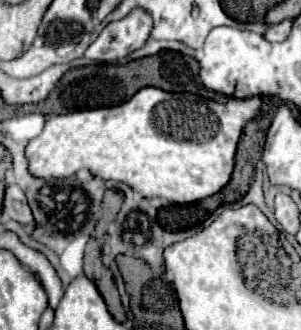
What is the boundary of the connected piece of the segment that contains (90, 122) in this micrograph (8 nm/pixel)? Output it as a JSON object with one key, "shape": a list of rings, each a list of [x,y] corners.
{"shape":[[[143,88],[131,100],[95,110],[79,110],[49,116],[43,132],[25,148],[29,172],[37,178],[69,178],[79,170],[89,170],[95,178],[115,180],[131,186],[145,198],[163,198],[177,204],[191,204],[217,194],[231,178],[237,142],[243,126],[261,110],[261,98],[229,98],[225,104],[197,94],[171,94],[159,88]]]}

